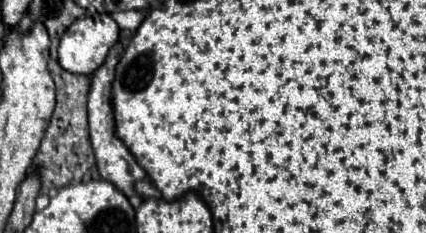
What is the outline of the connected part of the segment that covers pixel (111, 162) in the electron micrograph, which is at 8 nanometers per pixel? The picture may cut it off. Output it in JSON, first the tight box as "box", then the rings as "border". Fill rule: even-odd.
{"box":[89,43,147,197],"border":[[[117,43],[107,61],[103,63],[103,67],[93,75],[93,83],[91,83],[91,91],[89,91],[89,129],[91,129],[91,143],[95,149],[95,157],[97,157],[97,171],[105,181],[111,181],[115,187],[119,187],[127,197],[135,193],[133,185],[137,179],[147,177],[143,173],[143,167],[135,161],[135,157],[131,157],[131,151],[123,145],[123,141],[119,141],[119,137],[115,137],[115,115],[113,115],[113,105],[111,105],[111,81],[115,79],[115,65],[117,65],[117,53],[119,53],[121,43]]]}

